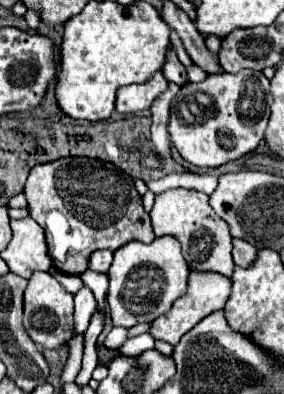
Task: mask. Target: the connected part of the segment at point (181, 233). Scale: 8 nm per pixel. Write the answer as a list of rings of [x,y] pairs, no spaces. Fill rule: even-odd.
[[[170,189],[156,195],[154,209],[150,213],[152,227],[156,237],[172,235],[182,245],[182,255],[190,267],[190,271],[214,271],[226,277],[232,277],[232,237],[228,233],[228,225],[216,217],[214,209],[208,205],[208,195],[200,191],[188,189]]]

